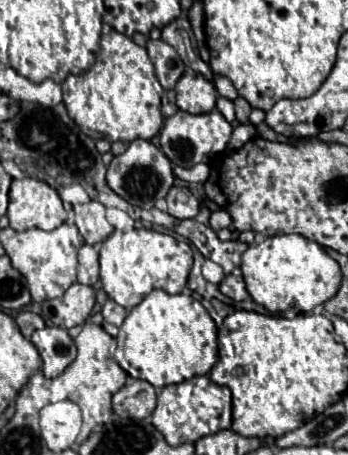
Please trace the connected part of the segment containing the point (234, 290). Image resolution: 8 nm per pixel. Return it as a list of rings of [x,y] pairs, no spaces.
[[[226,275],[220,283],[220,291],[234,301],[244,301],[248,297],[248,291],[244,287],[244,279],[236,277],[236,275]]]

